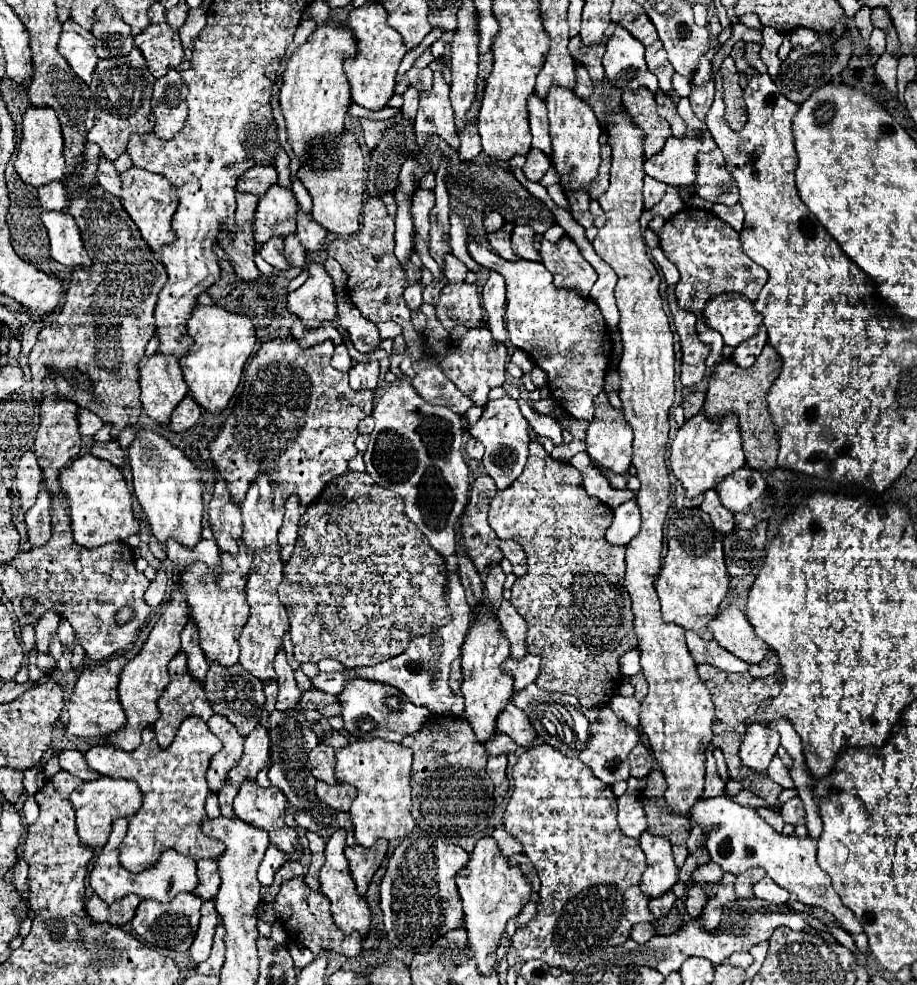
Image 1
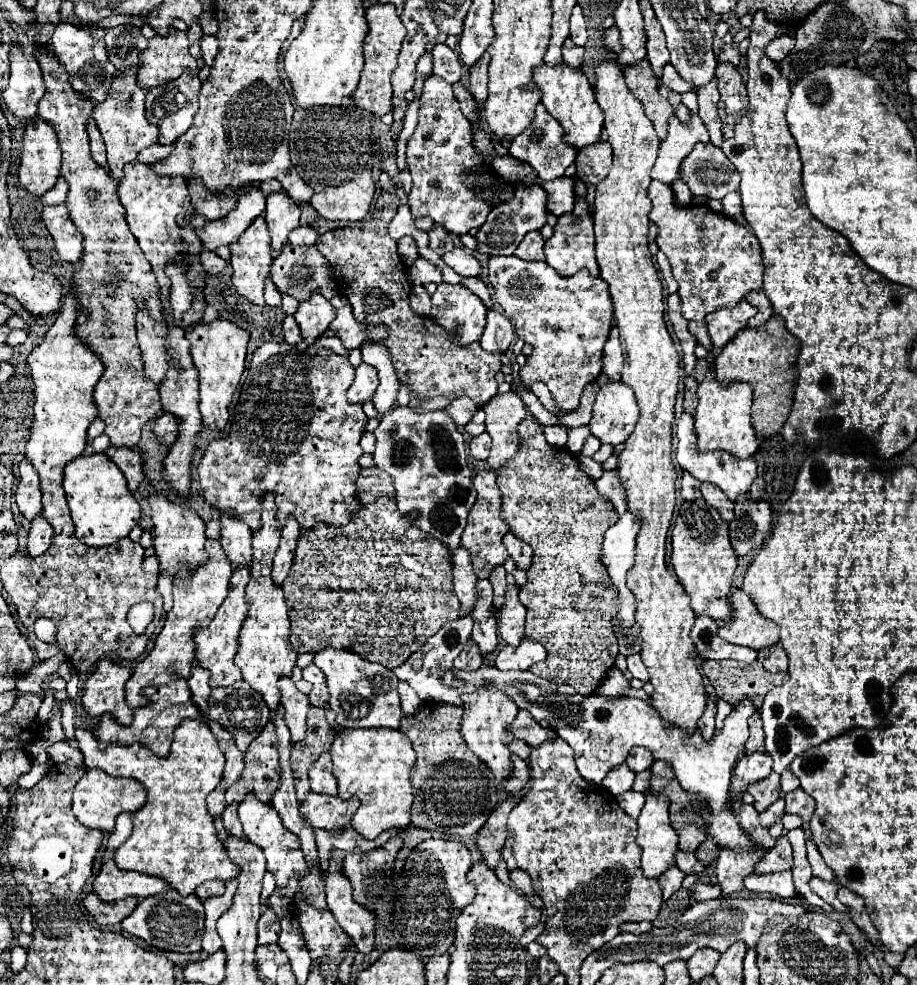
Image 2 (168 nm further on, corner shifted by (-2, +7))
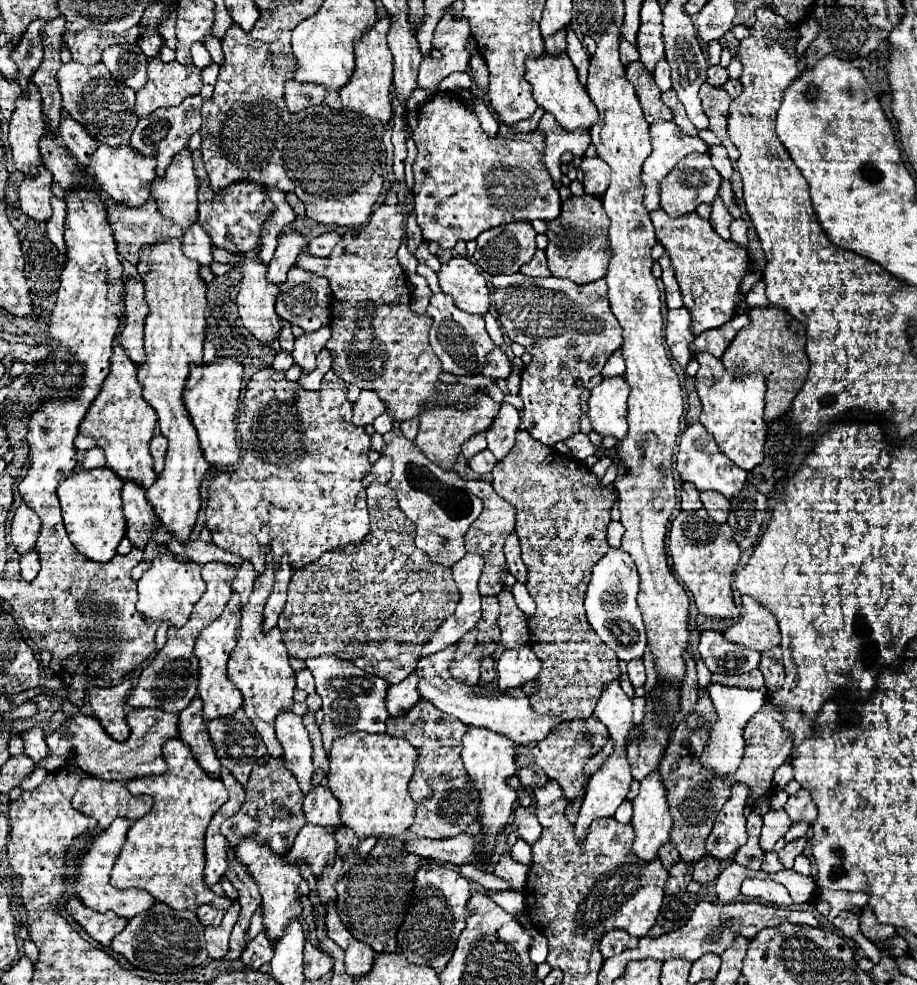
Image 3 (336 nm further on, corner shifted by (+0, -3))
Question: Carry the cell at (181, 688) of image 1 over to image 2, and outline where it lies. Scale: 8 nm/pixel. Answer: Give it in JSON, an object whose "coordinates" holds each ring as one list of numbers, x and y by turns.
{"coordinates":[[176,679,174,683,168,683,168,685,152,685,152,687,146,687,144,693,152,699,150,705,146,707,140,707,134,711,134,721,130,727,124,727,120,723,116,723,116,719,108,717,108,714,100,717,100,723,98,723,98,729,94,731,100,745,106,747,108,743,120,743,120,745,132,745,136,741,144,743,148,749,152,749,156,755,164,757,170,753,170,745,172,745,172,739,174,739,174,729,184,721,184,719,194,719,194,717,202,717,202,711,196,707,196,703,192,701,192,695,190,695,190,689,188,689,188,683,186,679]]}

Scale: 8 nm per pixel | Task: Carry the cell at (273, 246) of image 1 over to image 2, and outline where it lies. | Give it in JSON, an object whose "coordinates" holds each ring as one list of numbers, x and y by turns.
{"coordinates":[[286,243,282,247,282,251,278,253,278,257,274,259,270,273,272,273,272,281,276,283,276,287,280,291,290,293,298,301,308,299,308,295,312,291,320,291,328,299,332,299,338,293,338,287,336,287,336,281,332,275,332,267,314,245,312,247,294,247,294,245]]}

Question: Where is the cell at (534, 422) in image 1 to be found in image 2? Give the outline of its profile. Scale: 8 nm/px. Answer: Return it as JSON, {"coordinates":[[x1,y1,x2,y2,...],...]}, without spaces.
{"coordinates":[[581,453,575,454,576,460,581,469,592,479,597,480,601,477,603,469,601,465,595,462,592,457,583,457]]}

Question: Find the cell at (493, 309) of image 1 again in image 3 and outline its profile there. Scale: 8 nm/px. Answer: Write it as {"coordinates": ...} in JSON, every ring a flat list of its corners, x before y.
{"coordinates":[[496,347,494,353,490,353,490,361,488,361,486,369,484,369,484,375,490,377,490,379,494,379,494,381,498,381,498,379,506,381,508,375,510,375,510,371,512,371,510,359,504,355,504,351,500,347]]}

